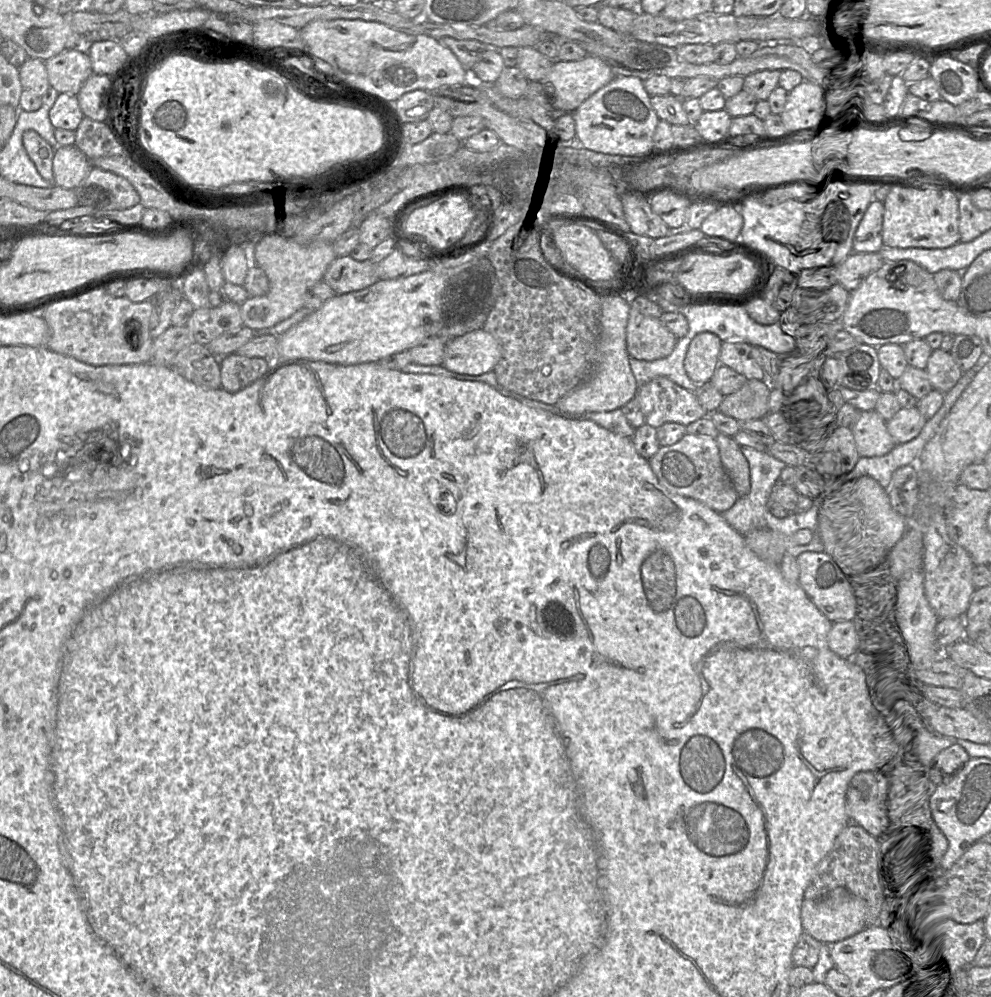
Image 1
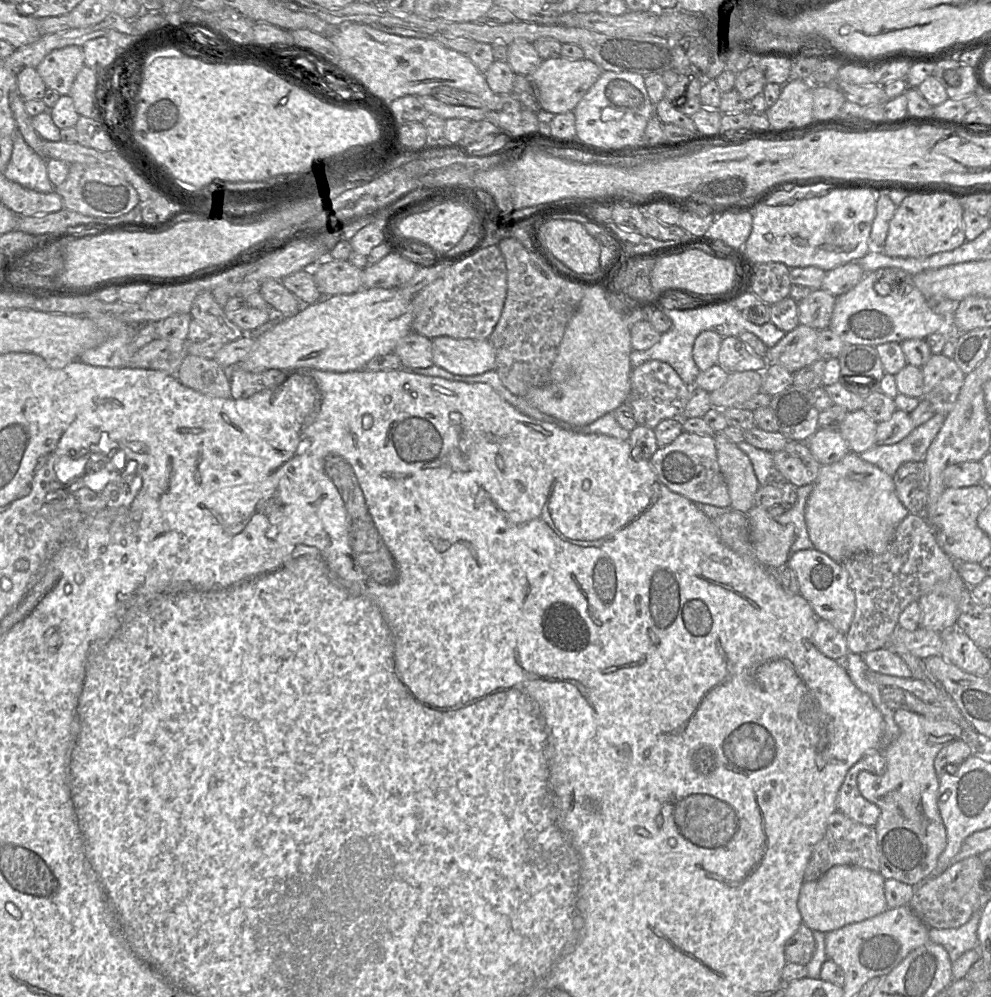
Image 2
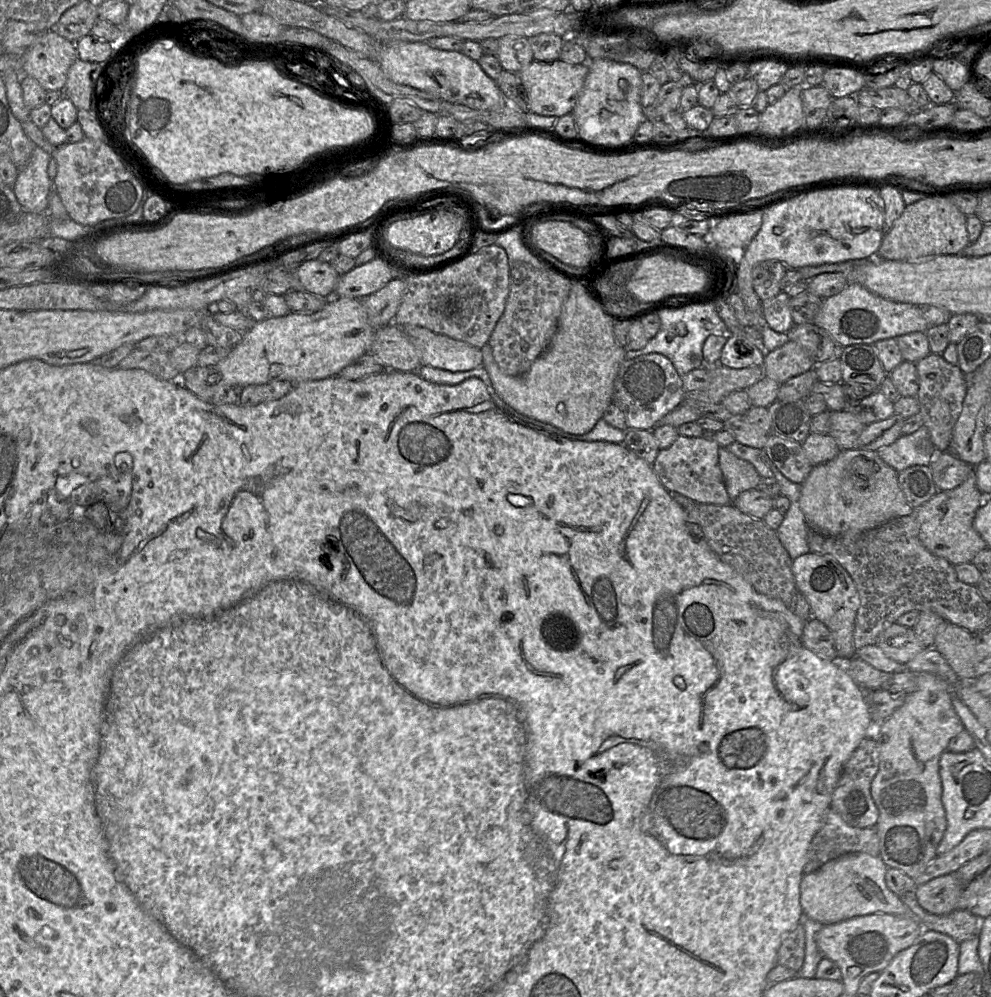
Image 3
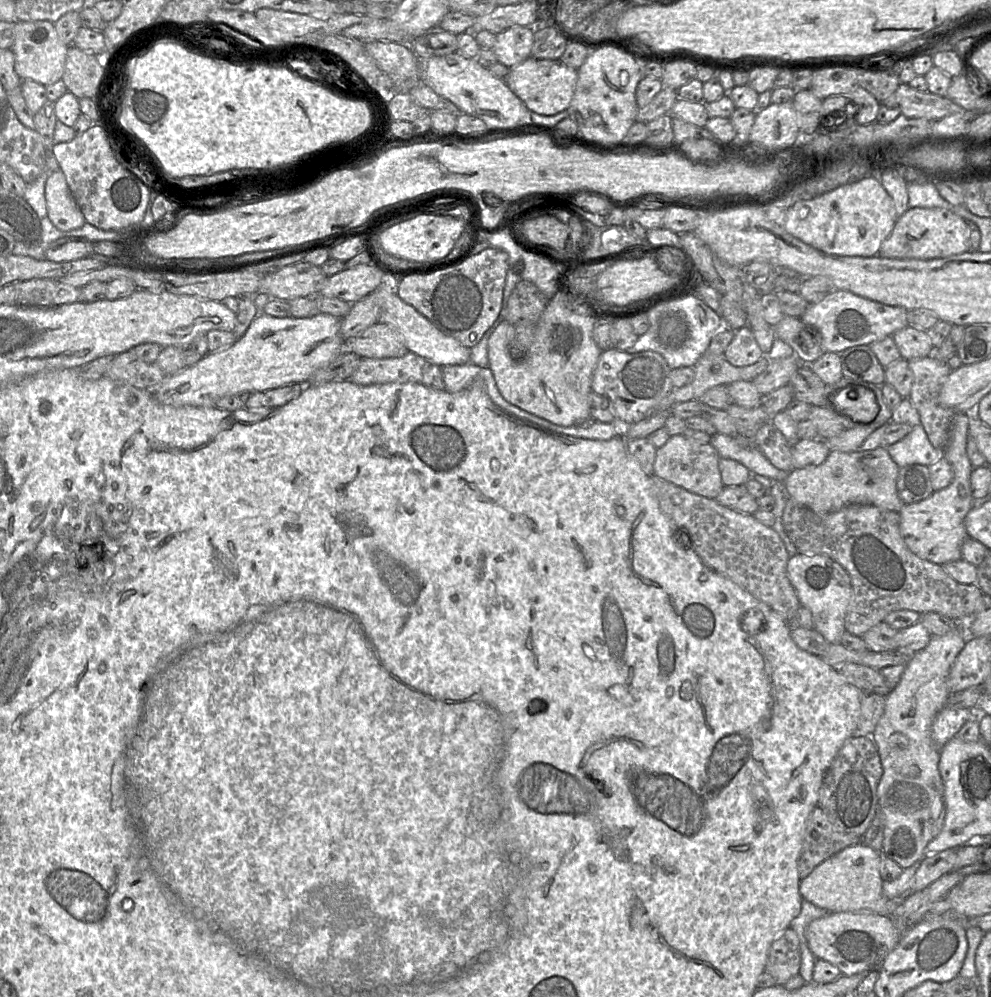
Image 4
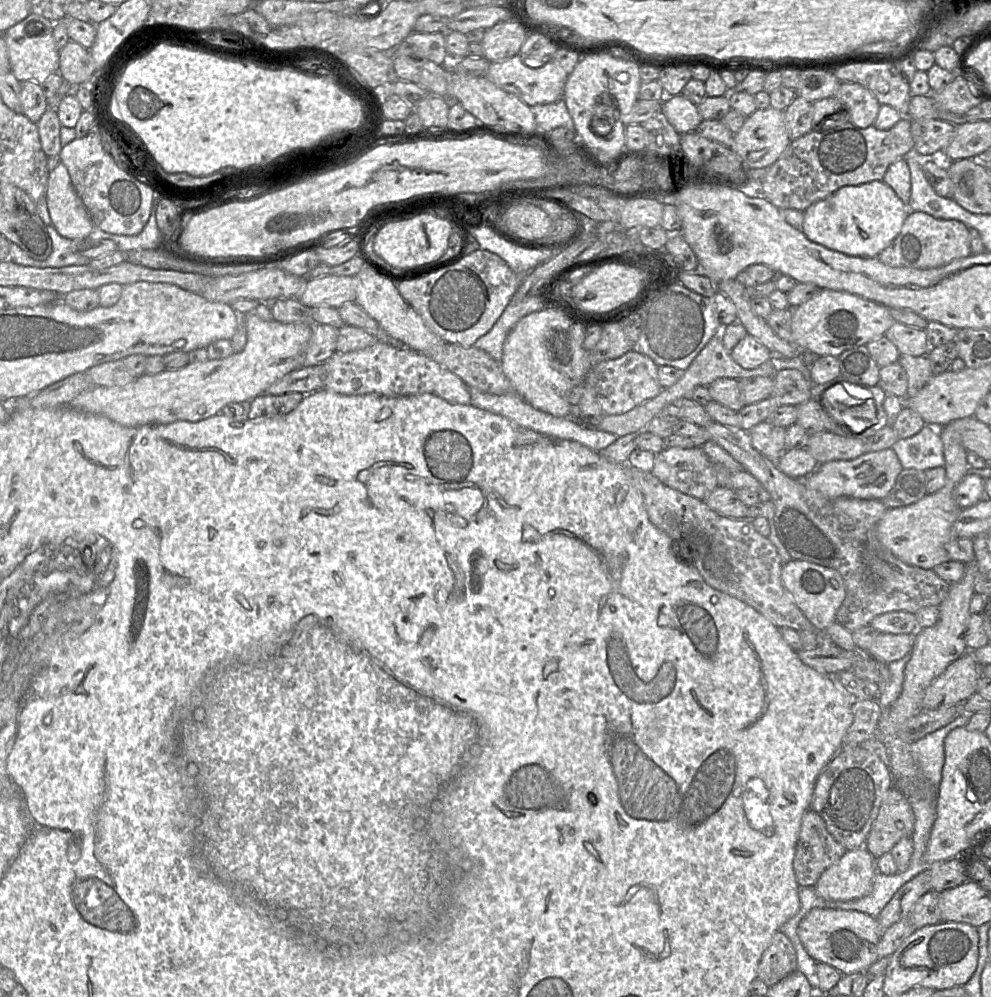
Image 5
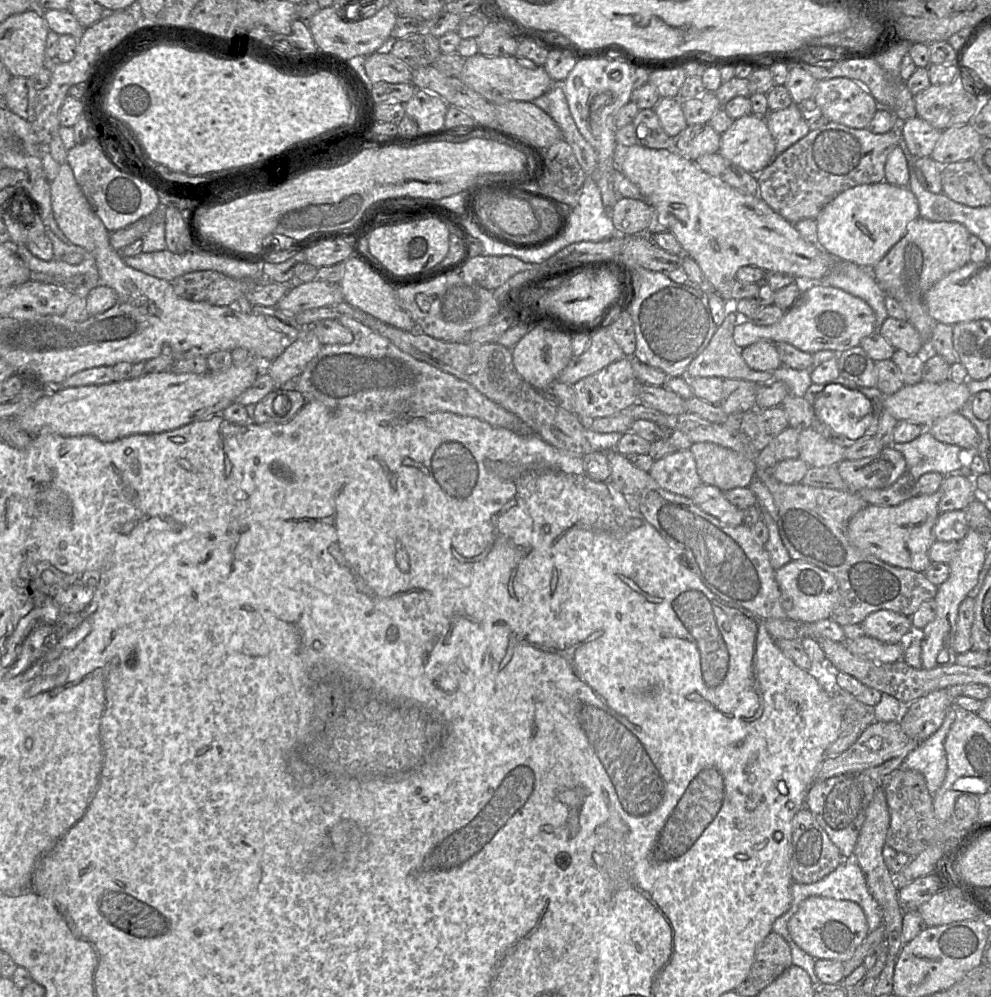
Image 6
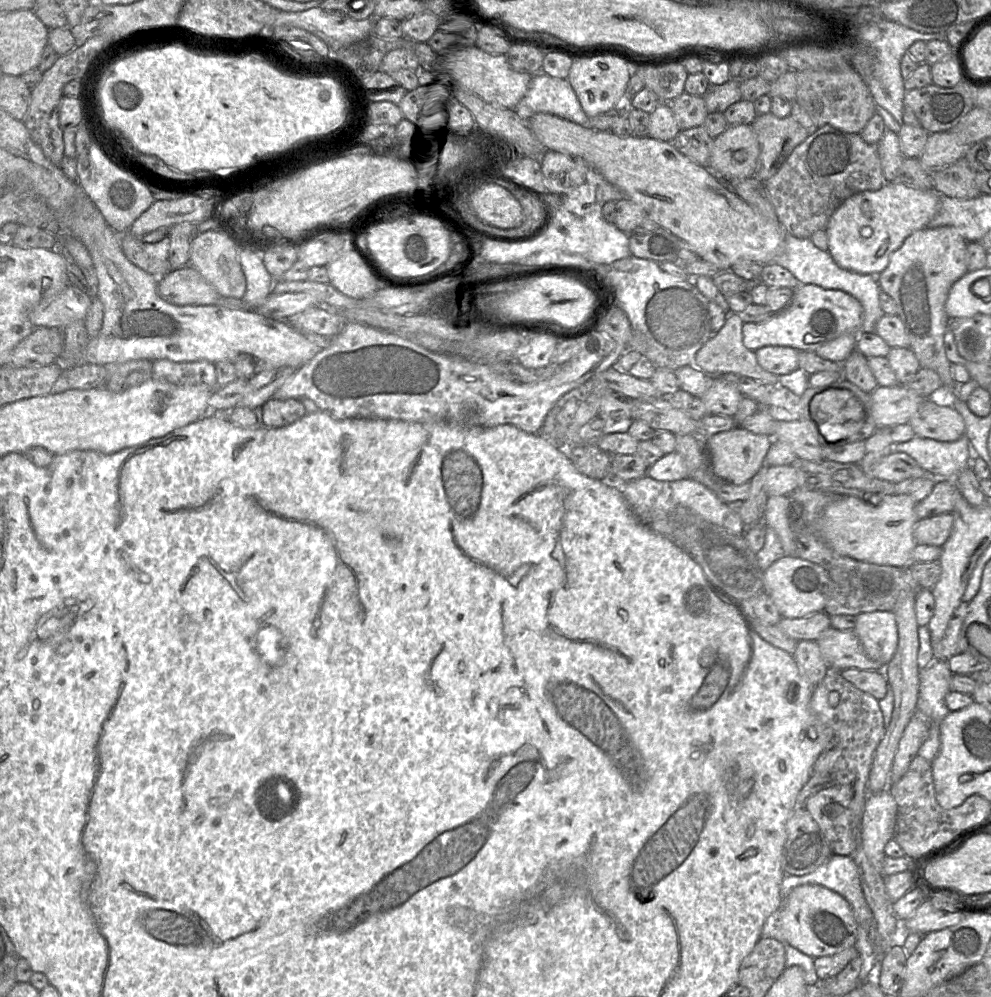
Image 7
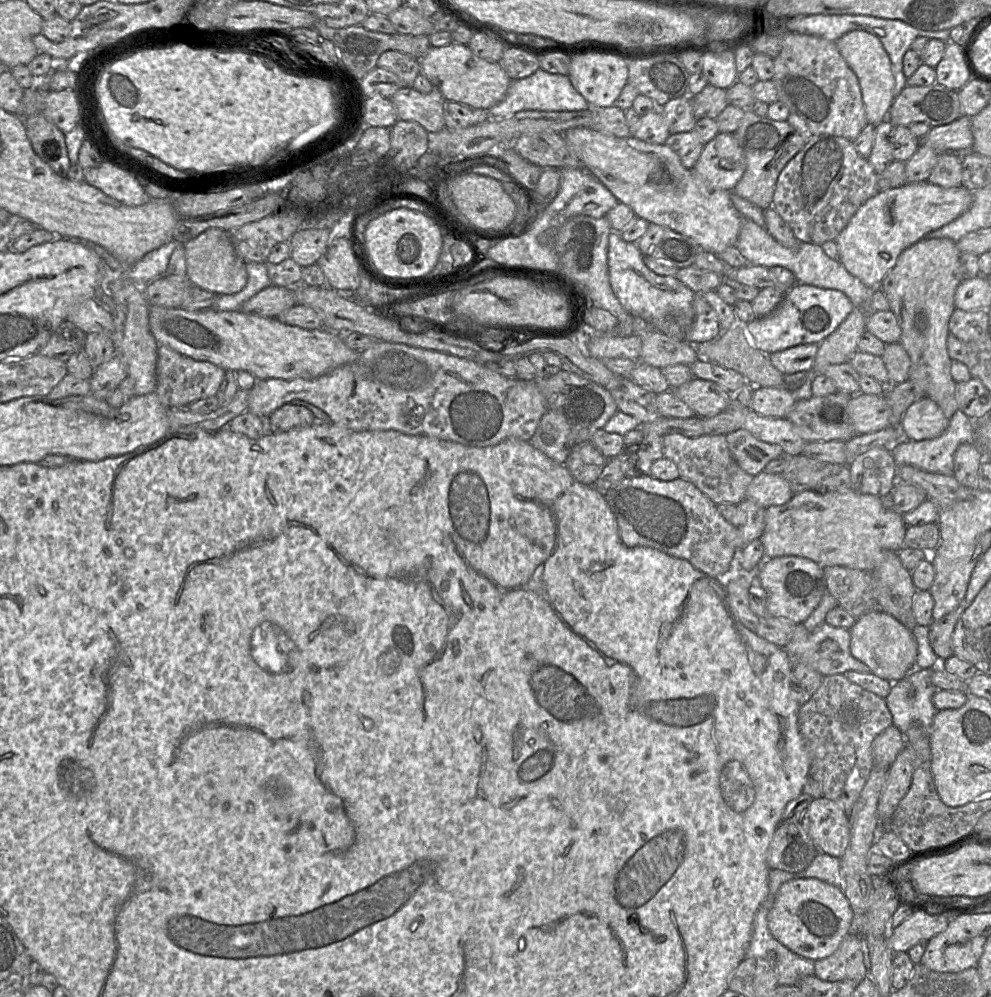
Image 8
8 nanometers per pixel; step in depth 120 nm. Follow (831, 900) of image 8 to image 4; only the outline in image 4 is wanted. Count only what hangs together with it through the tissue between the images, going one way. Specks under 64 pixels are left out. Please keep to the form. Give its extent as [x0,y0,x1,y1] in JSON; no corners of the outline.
[805,912,901,976]

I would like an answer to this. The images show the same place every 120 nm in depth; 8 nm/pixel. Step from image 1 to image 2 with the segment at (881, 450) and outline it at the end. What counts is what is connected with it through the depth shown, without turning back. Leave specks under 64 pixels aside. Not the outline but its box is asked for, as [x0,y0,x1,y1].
[839,410,877,454]

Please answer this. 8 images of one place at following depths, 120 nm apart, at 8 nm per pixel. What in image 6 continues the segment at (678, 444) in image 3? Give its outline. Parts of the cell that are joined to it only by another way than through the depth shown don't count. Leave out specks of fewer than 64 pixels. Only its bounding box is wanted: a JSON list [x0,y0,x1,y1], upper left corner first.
[648,449,702,498]

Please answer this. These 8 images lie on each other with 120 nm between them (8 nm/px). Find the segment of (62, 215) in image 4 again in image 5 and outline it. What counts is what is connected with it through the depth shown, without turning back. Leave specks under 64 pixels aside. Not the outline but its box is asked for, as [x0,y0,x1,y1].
[45,161,92,239]

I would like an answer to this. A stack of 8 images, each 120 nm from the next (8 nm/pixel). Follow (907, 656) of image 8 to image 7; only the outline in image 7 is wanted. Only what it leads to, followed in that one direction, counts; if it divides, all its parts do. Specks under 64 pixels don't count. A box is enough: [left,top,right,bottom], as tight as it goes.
[854,611,899,667]

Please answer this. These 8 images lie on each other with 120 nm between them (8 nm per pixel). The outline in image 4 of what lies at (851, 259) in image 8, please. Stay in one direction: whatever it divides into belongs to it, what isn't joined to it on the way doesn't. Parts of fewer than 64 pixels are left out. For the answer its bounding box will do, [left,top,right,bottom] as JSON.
[784,174,898,256]

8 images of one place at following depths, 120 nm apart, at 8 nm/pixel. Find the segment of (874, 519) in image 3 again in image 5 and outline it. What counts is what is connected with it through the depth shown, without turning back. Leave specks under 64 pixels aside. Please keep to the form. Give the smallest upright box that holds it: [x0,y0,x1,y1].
[802,448,903,499]

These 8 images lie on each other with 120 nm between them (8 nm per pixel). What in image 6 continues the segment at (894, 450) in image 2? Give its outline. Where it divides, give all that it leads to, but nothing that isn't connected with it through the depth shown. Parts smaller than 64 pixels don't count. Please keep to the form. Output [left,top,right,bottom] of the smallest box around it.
[891,428,962,480]

